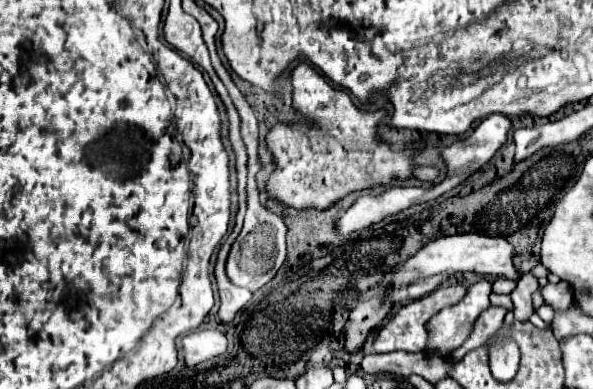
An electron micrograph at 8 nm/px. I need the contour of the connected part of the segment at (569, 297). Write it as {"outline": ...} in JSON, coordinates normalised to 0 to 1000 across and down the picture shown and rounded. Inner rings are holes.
{"outline":[[[943,722],[936,733],[926,728],[922,738],[912,743],[912,758],[919,784],[933,789],[933,799],[956,799],[966,784],[966,748],[963,733],[953,722]]]}

